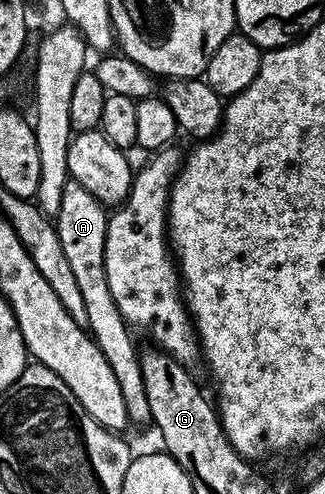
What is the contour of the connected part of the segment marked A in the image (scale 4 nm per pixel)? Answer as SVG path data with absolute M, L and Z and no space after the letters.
M69 180L62 192L62 204L54 216L54 223L61 241L62 249L70 262L71 271L79 291L82 292L83 303L86 304L87 329L98 344L98 348L106 356L110 368L114 368L114 376L118 376L118 388L122 388L122 396L126 400L126 412L133 423L152 422L150 406L147 403L146 387L142 380L140 354L132 343L133 331L122 320L122 312L118 312L118 304L114 304L114 296L110 296L110 284L106 284L106 228L109 211L82 184Z

